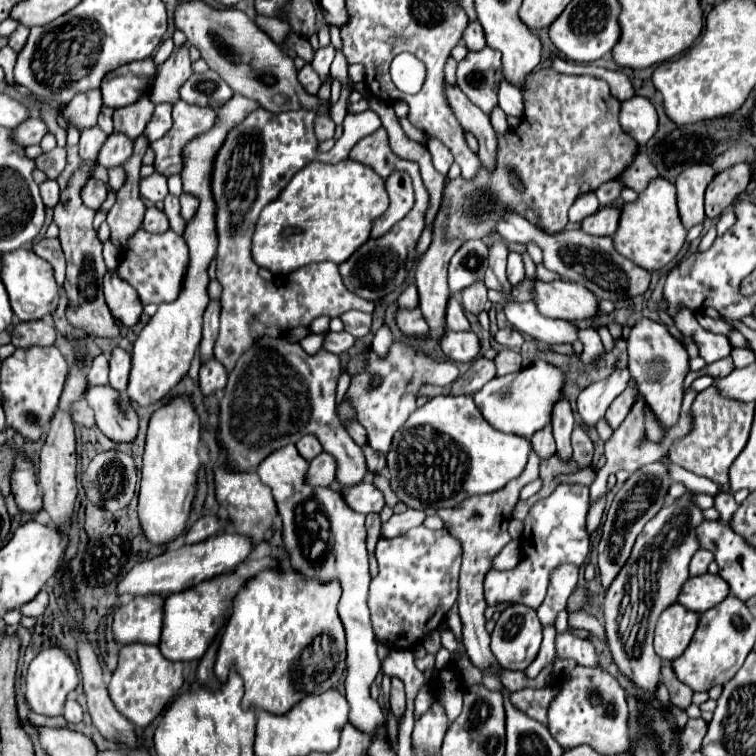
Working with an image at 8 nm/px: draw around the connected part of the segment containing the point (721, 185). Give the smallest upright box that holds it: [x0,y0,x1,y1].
[705,164,751,218]

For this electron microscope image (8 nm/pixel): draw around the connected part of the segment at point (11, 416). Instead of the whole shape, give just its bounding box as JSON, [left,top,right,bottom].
[1,346,69,442]

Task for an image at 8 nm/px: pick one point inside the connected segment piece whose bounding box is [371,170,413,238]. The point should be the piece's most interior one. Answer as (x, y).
(399, 187)

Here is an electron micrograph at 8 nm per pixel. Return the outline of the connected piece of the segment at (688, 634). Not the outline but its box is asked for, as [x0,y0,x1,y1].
[655,602,699,662]

